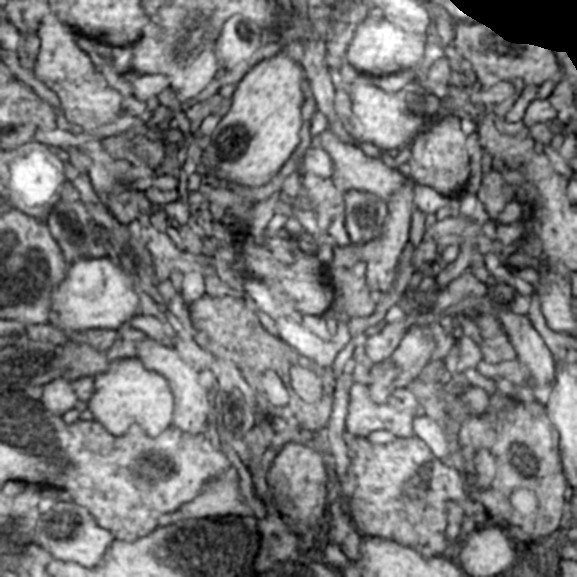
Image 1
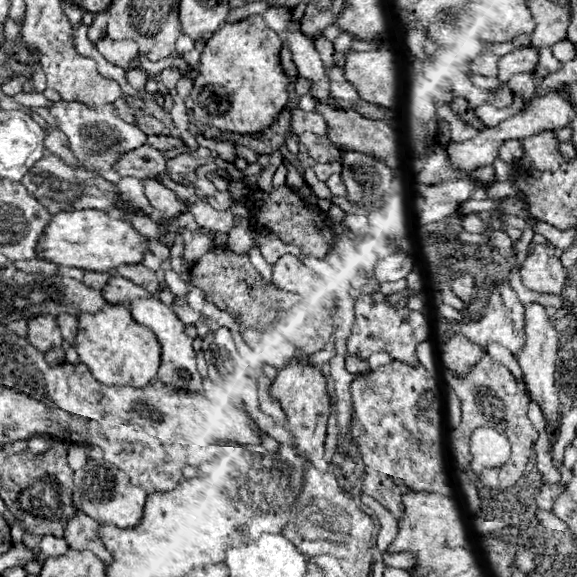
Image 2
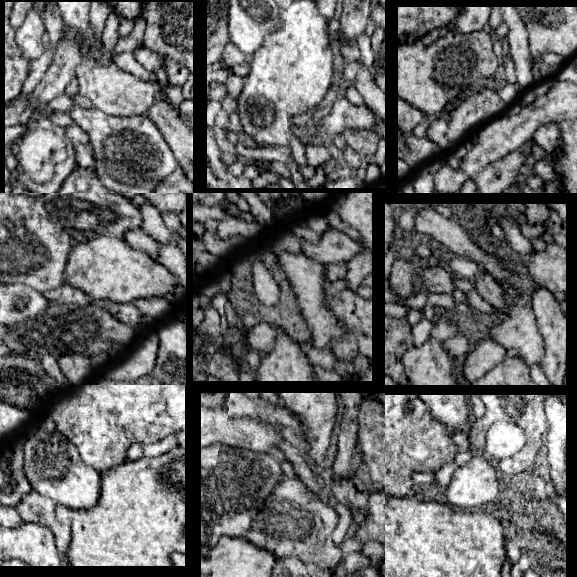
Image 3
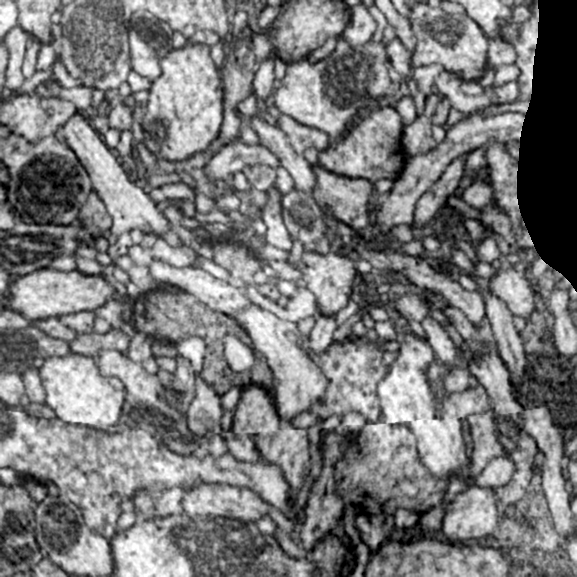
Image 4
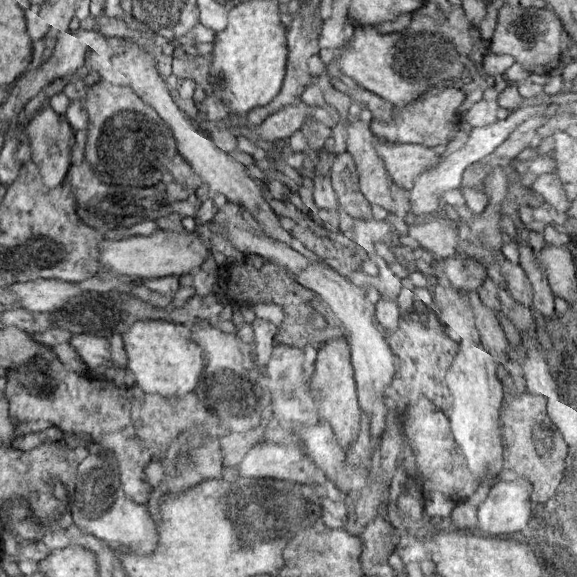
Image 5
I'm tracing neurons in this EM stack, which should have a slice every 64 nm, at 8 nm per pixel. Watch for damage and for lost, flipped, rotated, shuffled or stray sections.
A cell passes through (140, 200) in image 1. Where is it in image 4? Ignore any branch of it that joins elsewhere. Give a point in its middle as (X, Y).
(94, 217)

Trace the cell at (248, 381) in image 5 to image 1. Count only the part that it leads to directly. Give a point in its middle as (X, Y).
(191, 411)

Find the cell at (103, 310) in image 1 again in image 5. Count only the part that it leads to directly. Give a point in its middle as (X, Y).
(165, 254)

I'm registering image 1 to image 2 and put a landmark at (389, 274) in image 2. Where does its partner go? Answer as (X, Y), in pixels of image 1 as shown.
(377, 354)

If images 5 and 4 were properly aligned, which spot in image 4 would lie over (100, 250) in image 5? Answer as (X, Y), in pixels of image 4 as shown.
(19, 286)

